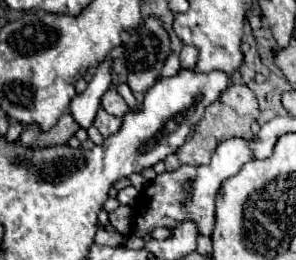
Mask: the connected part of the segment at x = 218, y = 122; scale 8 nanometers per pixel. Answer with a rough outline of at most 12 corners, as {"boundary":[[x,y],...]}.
{"boundary":[[230,85],[194,135],[164,159],[206,165],[220,141],[246,137],[260,117],[256,93]]}

